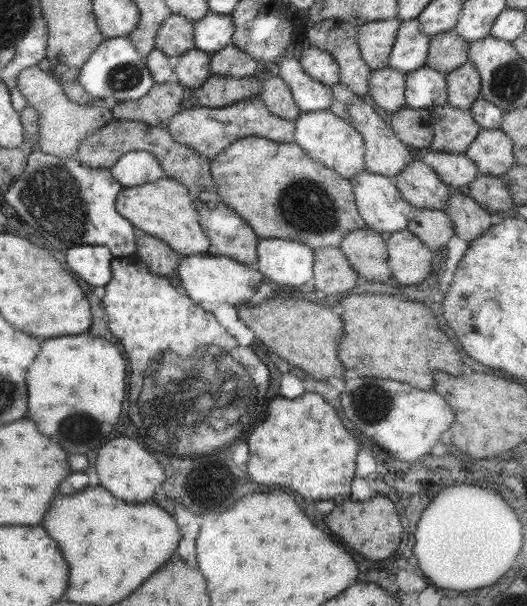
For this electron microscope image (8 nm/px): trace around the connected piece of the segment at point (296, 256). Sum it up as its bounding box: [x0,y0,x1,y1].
[257,238,313,287]

